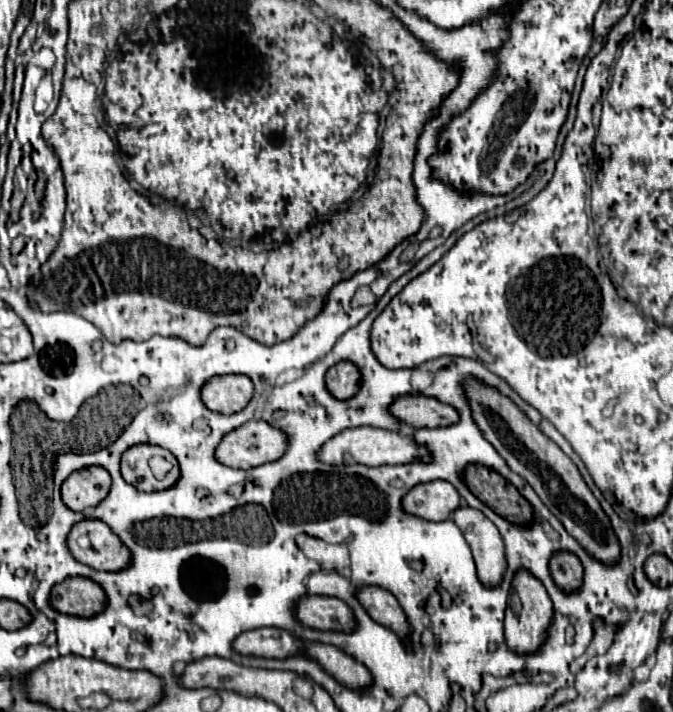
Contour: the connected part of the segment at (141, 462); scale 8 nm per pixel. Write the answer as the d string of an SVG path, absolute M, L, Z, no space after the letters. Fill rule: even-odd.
M142 443L142 445L130 447L122 455L122 477L126 483L134 485L138 491L164 491L164 489L174 487L174 483L180 477L180 469L178 469L176 457L170 451L156 447L156 445ZM156 455L160 455L172 463L172 471L166 475L164 481L158 481L150 469L150 465L148 465L148 461Z

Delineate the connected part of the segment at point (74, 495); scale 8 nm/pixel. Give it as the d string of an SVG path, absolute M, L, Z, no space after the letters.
M86 467L74 471L62 483L62 501L72 511L84 511L96 507L110 491L110 473L104 467Z

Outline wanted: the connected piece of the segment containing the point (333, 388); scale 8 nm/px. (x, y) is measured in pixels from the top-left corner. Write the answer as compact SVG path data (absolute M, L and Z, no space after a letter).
M340 361L326 373L326 387L336 399L350 399L360 389L358 367L350 361Z

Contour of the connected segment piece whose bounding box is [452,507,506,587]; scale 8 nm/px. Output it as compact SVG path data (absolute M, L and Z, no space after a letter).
M460 507L452 515L454 523L462 529L474 561L476 573L482 585L494 587L500 585L504 571L506 571L506 557L504 557L504 541L496 529L496 525L484 517L478 509Z

